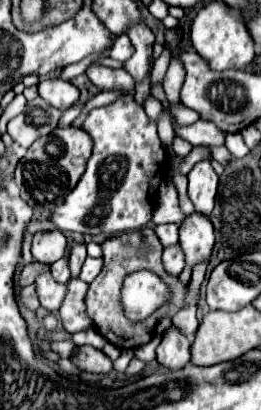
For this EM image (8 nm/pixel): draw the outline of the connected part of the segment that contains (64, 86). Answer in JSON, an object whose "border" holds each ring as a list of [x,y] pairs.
{"border":[[[42,80],[38,84],[40,96],[58,110],[68,110],[72,104],[78,102],[78,88],[66,80]]]}

